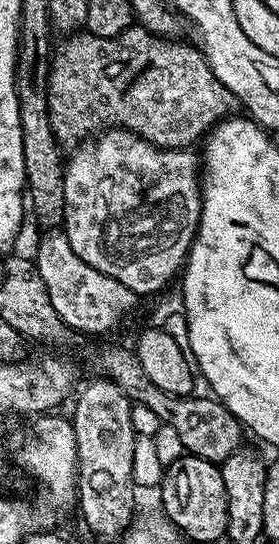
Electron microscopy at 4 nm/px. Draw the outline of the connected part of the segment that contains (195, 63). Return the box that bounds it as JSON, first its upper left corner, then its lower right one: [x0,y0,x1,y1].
[46,24,240,150]

